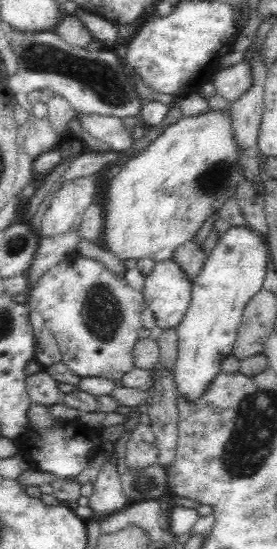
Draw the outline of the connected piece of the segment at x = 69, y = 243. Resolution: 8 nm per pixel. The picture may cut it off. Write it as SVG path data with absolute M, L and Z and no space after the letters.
M76 231L76 233L69 233L60 237L43 237L39 240L32 264L26 272L27 293L40 282L50 268L58 266L58 262L62 262L66 256L75 254L75 248L80 241L79 232Z

